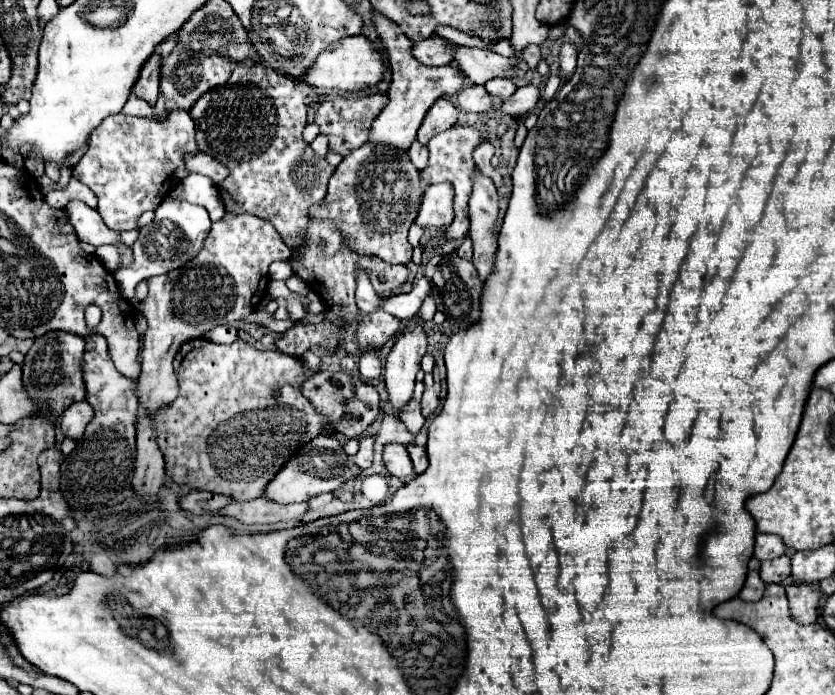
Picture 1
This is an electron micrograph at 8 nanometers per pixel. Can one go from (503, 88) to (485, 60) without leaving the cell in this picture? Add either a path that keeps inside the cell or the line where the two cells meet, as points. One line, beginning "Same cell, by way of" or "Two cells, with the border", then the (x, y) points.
Two cells, with the border (484, 85), (489, 79), (492, 79), (493, 77), (501, 76), (511, 78)

